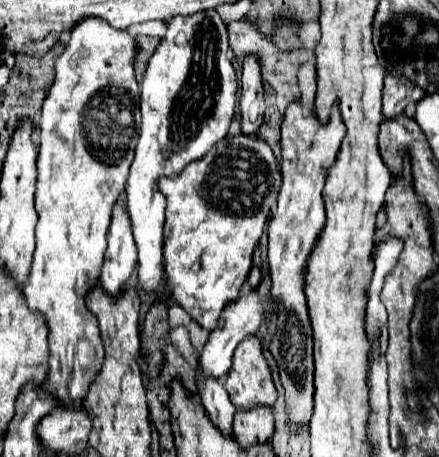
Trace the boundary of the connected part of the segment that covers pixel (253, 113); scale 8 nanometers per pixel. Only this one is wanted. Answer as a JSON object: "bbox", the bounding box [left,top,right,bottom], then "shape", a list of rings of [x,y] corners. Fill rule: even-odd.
{"bbox":[237,56,265,134],"shape":[[[253,56],[243,60],[237,112],[239,112],[241,132],[257,134],[265,118],[265,102],[263,102],[263,80],[261,80],[259,62]]]}

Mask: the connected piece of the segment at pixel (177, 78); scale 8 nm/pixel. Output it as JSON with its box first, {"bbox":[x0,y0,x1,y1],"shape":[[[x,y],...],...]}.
{"bbox":[127,10,237,302],"shape":[[[215,10],[197,12],[193,16],[175,16],[167,24],[167,34],[149,60],[145,78],[141,82],[141,134],[135,150],[135,160],[127,180],[127,212],[131,218],[133,238],[139,254],[139,288],[151,296],[151,302],[159,302],[163,290],[163,222],[165,204],[159,204],[157,180],[163,176],[177,176],[187,164],[203,158],[211,146],[227,136],[229,124],[237,106],[237,76],[233,60],[229,56],[227,28]]]}

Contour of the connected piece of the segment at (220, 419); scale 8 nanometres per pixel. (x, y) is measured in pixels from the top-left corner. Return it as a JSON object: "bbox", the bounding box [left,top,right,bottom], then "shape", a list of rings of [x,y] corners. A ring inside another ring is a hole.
{"bbox":[199,378,235,434],"shape":[[[207,378],[207,380],[199,382],[199,390],[201,390],[201,402],[203,402],[205,412],[211,418],[213,426],[221,434],[229,434],[231,426],[233,426],[235,406],[231,404],[229,394],[223,388],[223,384],[213,378]]]}

